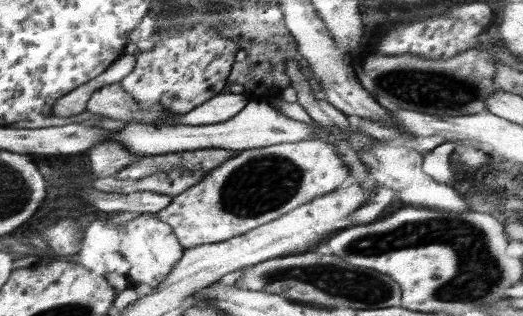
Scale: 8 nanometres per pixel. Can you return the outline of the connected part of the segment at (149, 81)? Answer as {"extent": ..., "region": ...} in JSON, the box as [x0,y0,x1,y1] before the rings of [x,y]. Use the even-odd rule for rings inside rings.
{"extent":[122,31,240,113],"region":[[[194,31],[186,33],[186,36],[174,34],[169,39],[162,39],[153,45],[148,51],[135,51],[136,65],[134,69],[122,79],[122,89],[129,93],[138,103],[150,107],[159,103],[167,113],[188,113],[205,101],[228,87],[228,76],[235,64],[234,57],[240,51],[240,44],[230,41],[230,37],[220,37],[214,33]]]}

